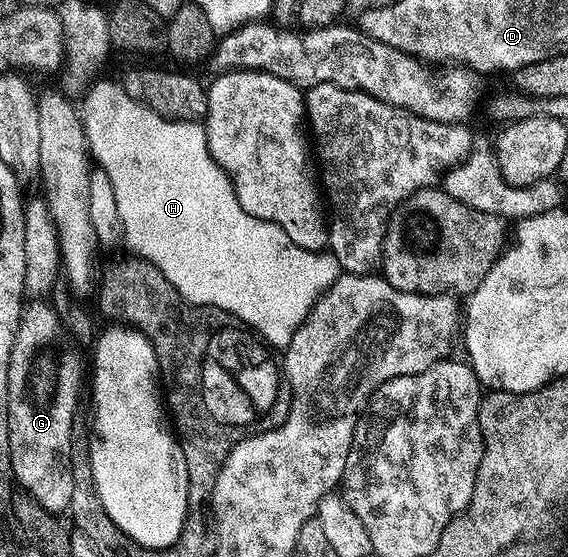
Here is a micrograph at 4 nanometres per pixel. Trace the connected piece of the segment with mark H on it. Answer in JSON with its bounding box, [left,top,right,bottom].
[81,80,341,351]

